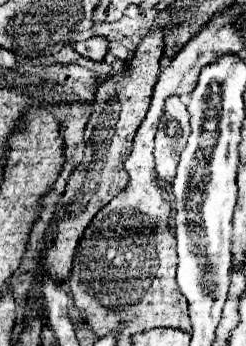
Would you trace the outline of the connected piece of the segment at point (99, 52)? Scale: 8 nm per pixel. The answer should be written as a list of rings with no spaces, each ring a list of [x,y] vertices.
[[[100,35],[72,43],[74,51],[78,51],[80,55],[84,55],[92,61],[102,61],[104,55],[108,53],[108,45],[110,45],[110,41],[106,37],[100,37]]]

